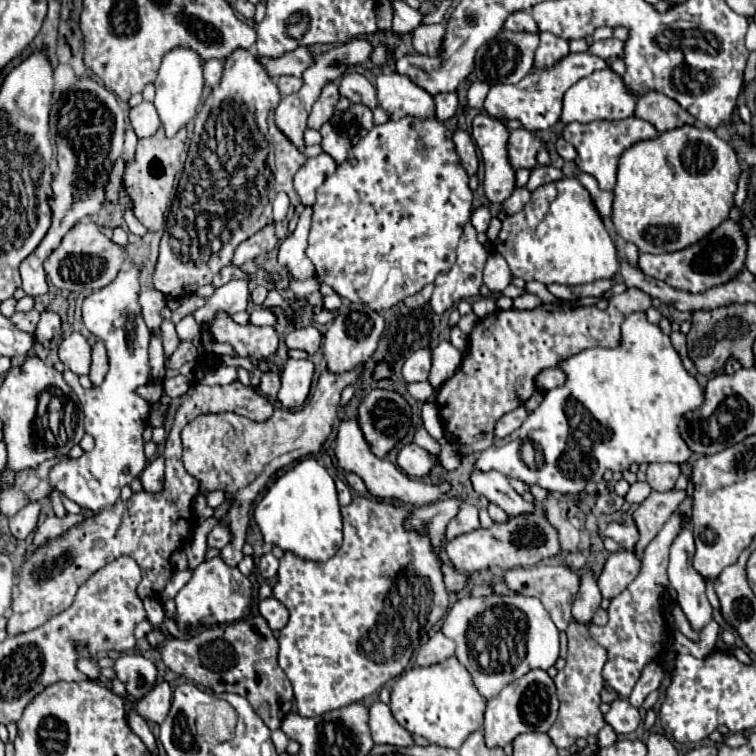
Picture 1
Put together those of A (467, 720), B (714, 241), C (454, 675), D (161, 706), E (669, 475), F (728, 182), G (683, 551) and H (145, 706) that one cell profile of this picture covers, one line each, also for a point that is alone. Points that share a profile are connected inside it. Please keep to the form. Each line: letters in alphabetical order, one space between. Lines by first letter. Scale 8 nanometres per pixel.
A C
B
D H
E
F
G

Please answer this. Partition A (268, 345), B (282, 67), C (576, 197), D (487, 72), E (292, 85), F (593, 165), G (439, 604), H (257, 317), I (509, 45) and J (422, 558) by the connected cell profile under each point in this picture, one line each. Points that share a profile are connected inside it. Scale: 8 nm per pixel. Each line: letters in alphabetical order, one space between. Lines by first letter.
A
B
C
D I
E
F
G J
H

